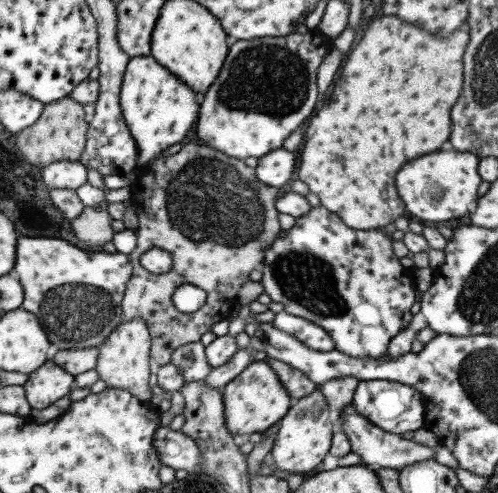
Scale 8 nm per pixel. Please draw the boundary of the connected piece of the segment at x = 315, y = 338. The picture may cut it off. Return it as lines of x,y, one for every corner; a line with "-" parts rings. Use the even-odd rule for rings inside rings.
283,311
277,312
270,324
273,328
293,336
295,340
299,340
306,348
311,350
329,352
334,349
333,341
325,330
299,316
292,316
292,314

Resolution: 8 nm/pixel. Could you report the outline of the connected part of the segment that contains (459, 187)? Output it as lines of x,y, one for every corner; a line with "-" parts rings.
441,151
419,156
405,162
395,174
395,188
411,216
417,216
426,225
443,220
467,217
476,207
476,190
482,181
476,171
478,156
470,152

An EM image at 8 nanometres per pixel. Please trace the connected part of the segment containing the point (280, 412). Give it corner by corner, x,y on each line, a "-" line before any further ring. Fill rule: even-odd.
259,360
251,362
240,374
237,374
221,389
224,404
224,421
231,435
255,434
265,432
274,423
285,416
289,406
288,392
277,380
275,372

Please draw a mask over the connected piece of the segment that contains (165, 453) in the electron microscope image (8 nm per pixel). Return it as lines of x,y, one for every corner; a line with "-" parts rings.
157,427
153,434
153,450
160,463
173,470
197,473
200,466
200,452
195,442
179,431
167,427

